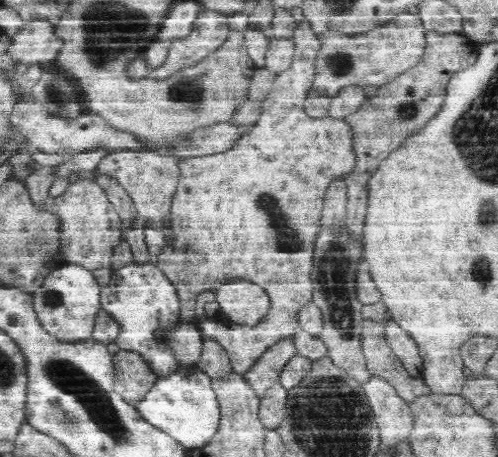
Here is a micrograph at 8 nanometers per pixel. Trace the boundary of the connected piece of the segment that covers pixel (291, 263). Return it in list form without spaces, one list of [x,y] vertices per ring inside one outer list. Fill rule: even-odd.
[[[309,20],[299,22],[292,38],[295,52],[291,65],[274,77],[273,86],[264,98],[263,114],[234,148],[225,154],[186,158],[179,164],[178,184],[170,202],[171,208],[168,208],[173,220],[171,238],[163,245],[161,254],[153,258],[156,266],[163,269],[177,289],[180,314],[190,320],[195,319],[195,302],[201,292],[215,292],[221,284],[235,278],[257,282],[269,293],[271,310],[254,325],[208,319],[197,323],[207,338],[227,351],[235,375],[253,369],[267,350],[300,330],[298,316],[303,308],[303,292],[307,292],[307,286],[303,288],[303,200],[321,200],[332,178],[341,173],[347,175],[356,163],[353,128],[345,120],[329,116],[312,118],[304,110],[304,99],[313,87],[316,76],[315,62],[322,44],[319,34],[313,30]],[[177,250],[185,252],[185,262],[167,262],[167,256],[173,256]]]

